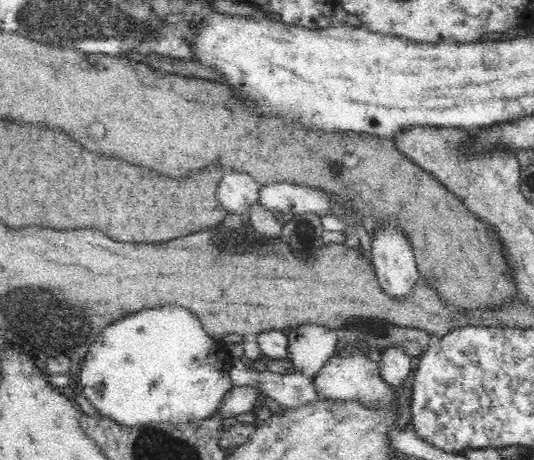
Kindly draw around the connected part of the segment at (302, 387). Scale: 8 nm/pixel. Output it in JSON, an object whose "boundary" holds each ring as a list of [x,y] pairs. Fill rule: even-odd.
{"boundary":[[[240,358],[232,361],[230,378],[232,377],[234,386],[255,387],[287,409],[318,401],[320,395],[315,388],[314,379],[299,372],[280,375],[272,371],[255,371],[244,364]]]}

